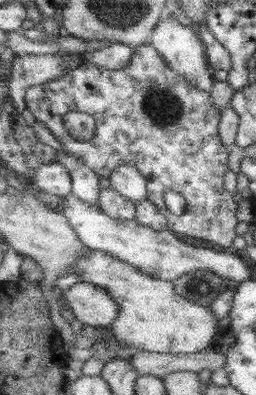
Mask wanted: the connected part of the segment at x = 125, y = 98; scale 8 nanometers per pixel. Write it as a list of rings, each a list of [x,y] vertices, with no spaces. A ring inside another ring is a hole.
[[[142,44],[134,49],[131,63],[122,70],[103,69],[84,59],[78,68],[62,78],[31,86],[25,96],[27,108],[36,121],[45,124],[57,136],[68,154],[83,160],[98,176],[109,179],[121,164],[131,164],[140,170],[146,177],[149,199],[169,219],[170,231],[230,248],[238,236],[238,203],[234,202],[234,194],[228,192],[225,186],[225,174],[229,169],[228,148],[222,142],[219,131],[222,110],[213,104],[209,92],[200,90],[188,82],[183,74],[172,70],[152,44]],[[72,110],[90,114],[96,120],[94,136],[88,142],[74,142],[64,128],[61,116]],[[168,191],[182,193],[186,198],[187,209],[182,216],[169,211],[165,201]]]

